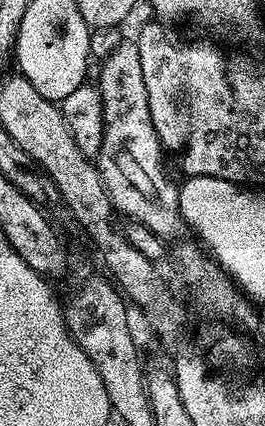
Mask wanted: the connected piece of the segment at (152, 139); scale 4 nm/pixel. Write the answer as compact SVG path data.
M121 40L110 56L101 60L100 67L96 83L103 99L104 125L102 150L96 156L96 166L114 202L114 210L123 216L130 215L126 217L151 229L157 228L161 219L166 223L177 220L179 184L166 176L166 167L162 164L164 148L150 120L137 42Z

